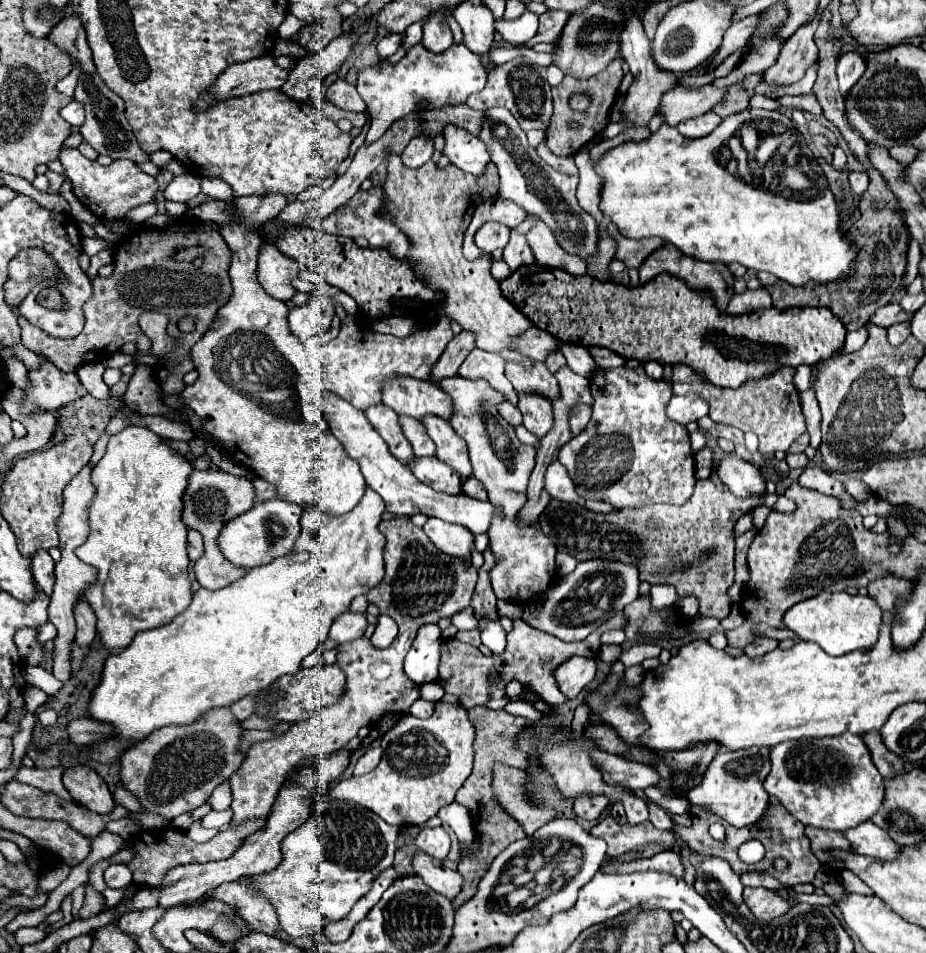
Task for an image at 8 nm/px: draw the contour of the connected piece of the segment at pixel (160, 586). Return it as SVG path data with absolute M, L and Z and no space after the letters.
M127 425L123 431L113 435L103 459L91 471L95 495L87 507L89 535L75 553L81 561L99 569L97 581L85 591L85 599L95 611L101 643L109 649L125 649L139 631L167 625L191 603L193 591L187 573L189 557L185 549L187 525L181 519L183 493L191 471L191 463L171 449L167 439L143 425Z

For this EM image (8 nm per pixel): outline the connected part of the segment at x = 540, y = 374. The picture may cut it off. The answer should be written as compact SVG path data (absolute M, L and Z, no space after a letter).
M505 363L505 375L517 393L537 393L549 401L555 401L559 395L557 379L553 373L549 373L545 363L535 363L531 369L517 363Z

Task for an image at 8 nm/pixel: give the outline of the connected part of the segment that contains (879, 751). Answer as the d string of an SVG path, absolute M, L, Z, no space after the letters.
M871 731L867 735L863 735L867 747L871 749L871 757L875 767L879 769L879 773L883 775L883 779L895 779L899 775L905 775L907 769L903 767L901 759L895 757L891 751L887 751L887 747L881 741L881 735L877 731Z

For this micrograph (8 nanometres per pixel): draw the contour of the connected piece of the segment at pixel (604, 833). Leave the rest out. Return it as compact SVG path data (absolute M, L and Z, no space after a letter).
M611 815L601 819L591 829L591 835L607 841L607 845L609 845L607 855L609 857L623 855L623 853L635 849L635 845L643 845L643 843L649 843L649 841L659 841L659 843L675 847L673 833L655 829L651 821L645 821L645 823L639 823L639 825L627 825L627 823L623 825L623 823L617 823L615 819L611 819Z

